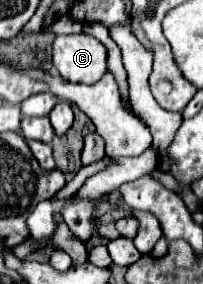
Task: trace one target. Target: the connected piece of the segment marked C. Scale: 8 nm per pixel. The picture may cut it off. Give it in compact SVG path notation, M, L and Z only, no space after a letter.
M87 33L59 35L53 41L53 65L65 81L93 85L107 73L107 49Z

